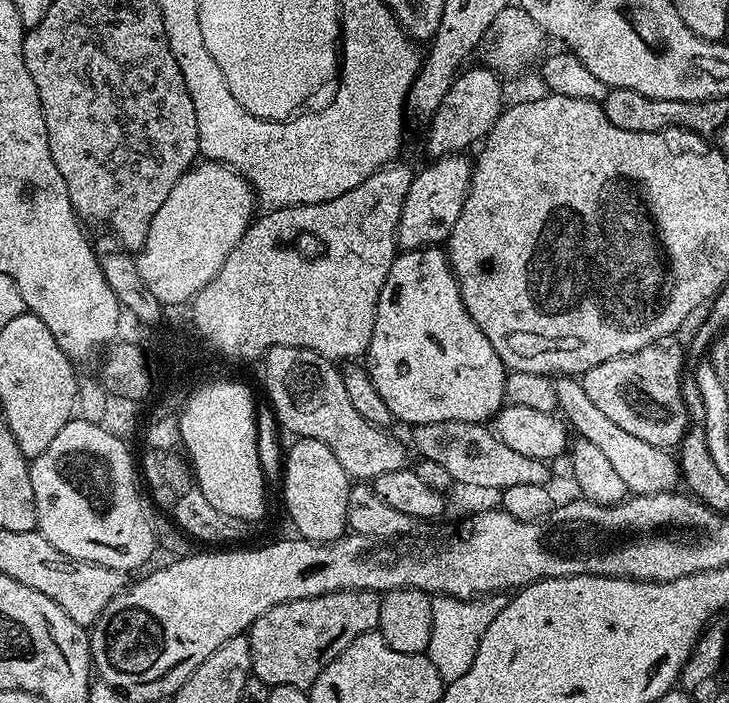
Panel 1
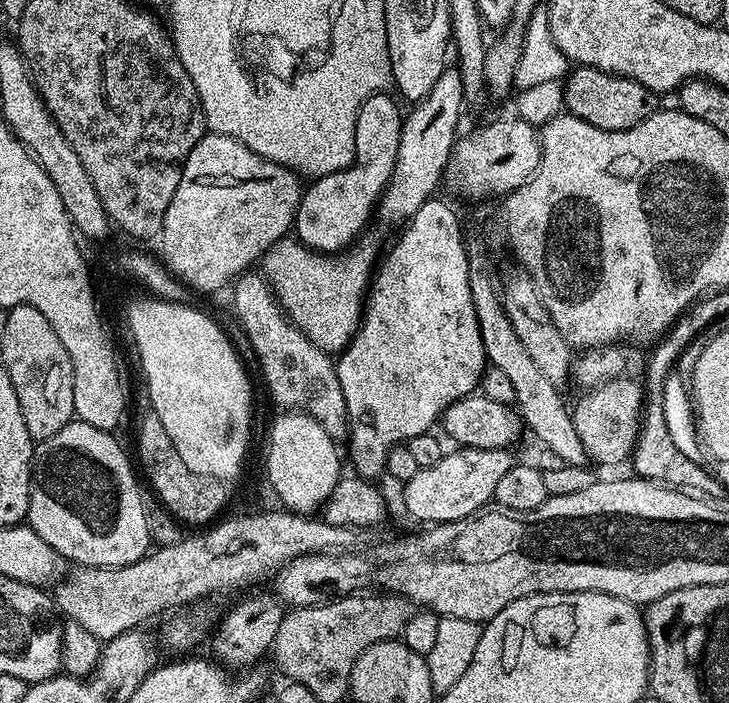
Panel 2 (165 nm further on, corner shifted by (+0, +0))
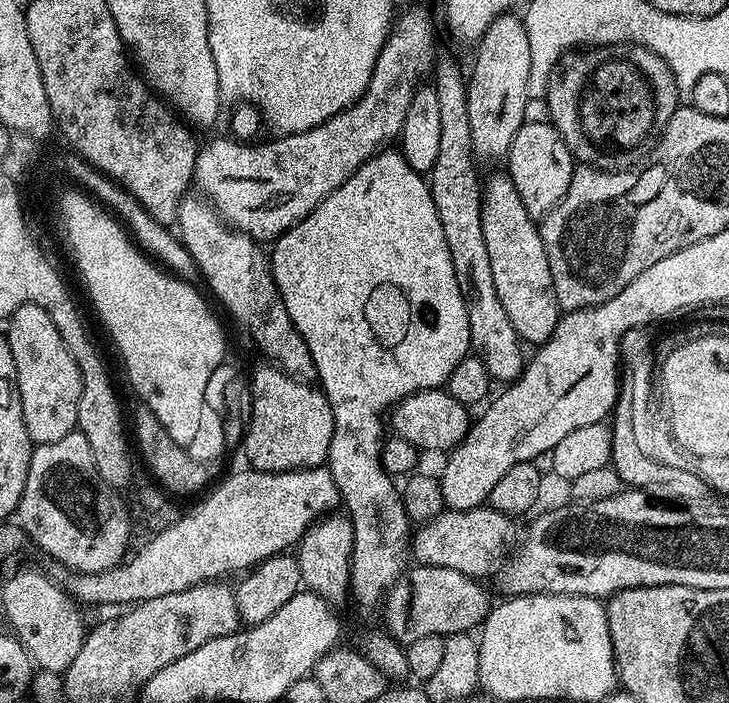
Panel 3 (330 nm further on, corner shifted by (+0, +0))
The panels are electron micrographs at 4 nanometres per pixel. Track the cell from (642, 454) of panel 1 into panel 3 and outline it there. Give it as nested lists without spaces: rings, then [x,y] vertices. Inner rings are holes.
[[[507,171],[492,172],[488,180],[486,176],[482,184],[480,213],[482,238],[486,238],[486,251],[490,253],[490,271],[494,274],[494,290],[498,290],[498,299],[525,345],[545,344],[550,334],[554,334],[554,326],[558,326],[562,309],[537,221],[526,210],[522,194],[518,194]]]

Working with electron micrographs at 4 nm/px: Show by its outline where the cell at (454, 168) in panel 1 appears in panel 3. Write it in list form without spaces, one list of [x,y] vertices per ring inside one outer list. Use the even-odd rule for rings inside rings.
[[[541,120],[533,124],[526,122],[520,127],[506,157],[507,174],[518,194],[522,194],[526,210],[534,218],[544,217],[566,195],[574,171],[574,157],[566,142],[562,142],[553,124]]]

